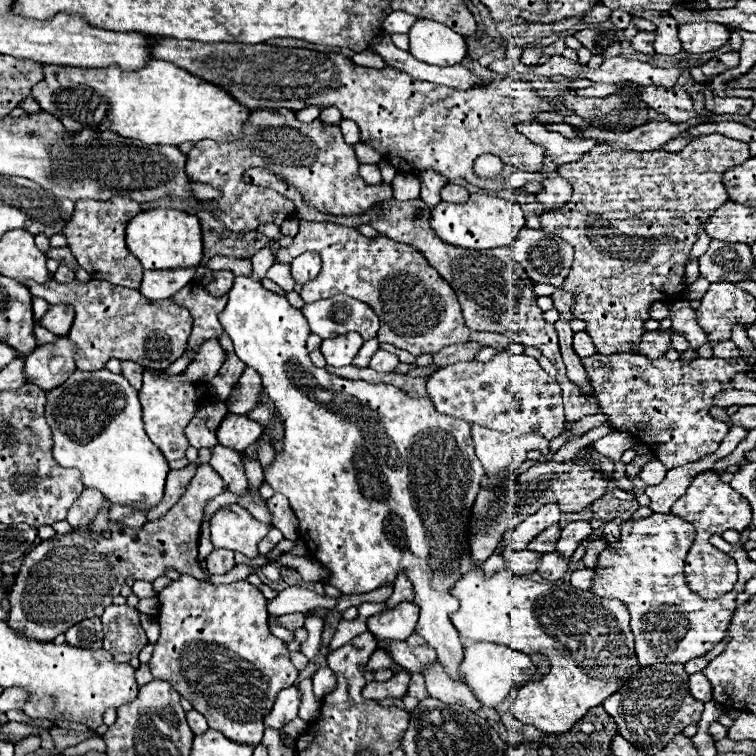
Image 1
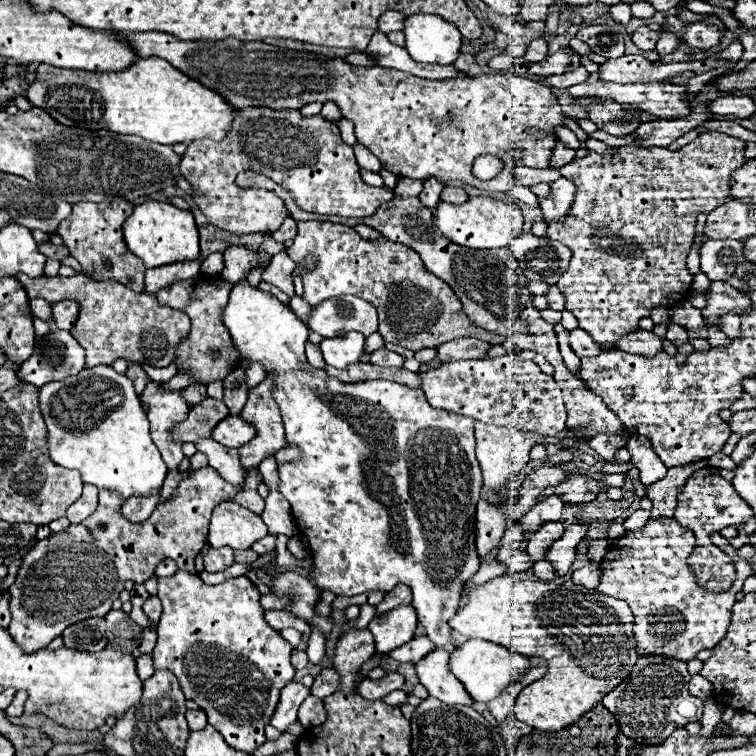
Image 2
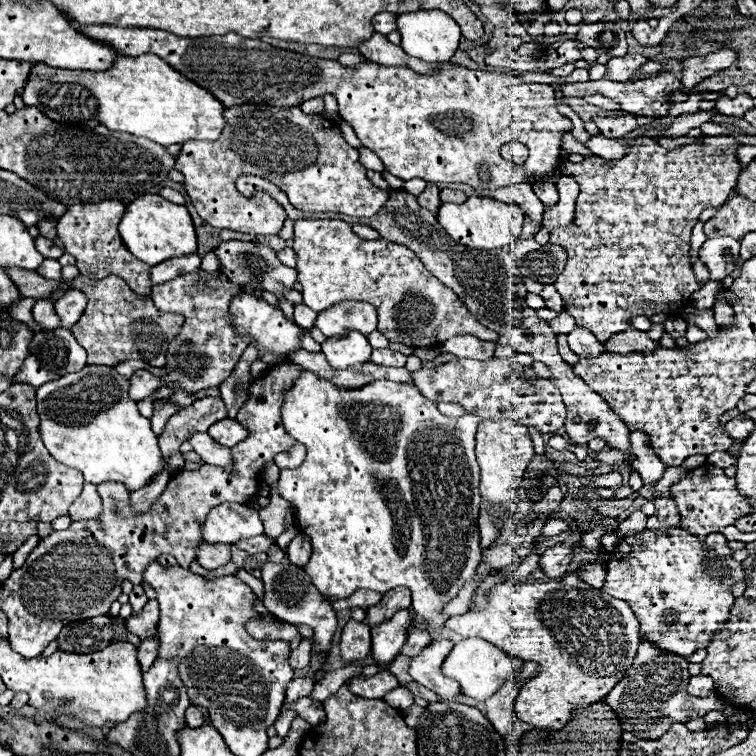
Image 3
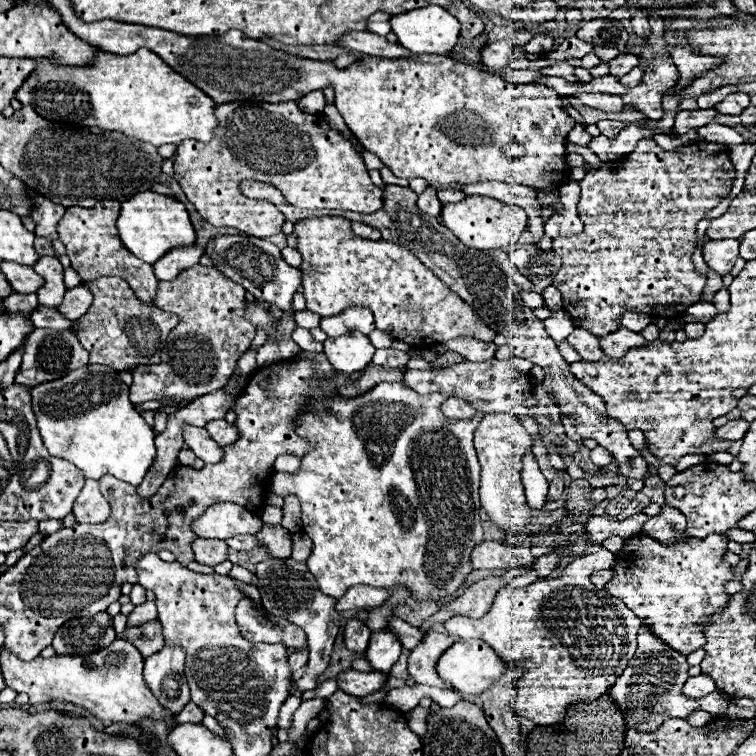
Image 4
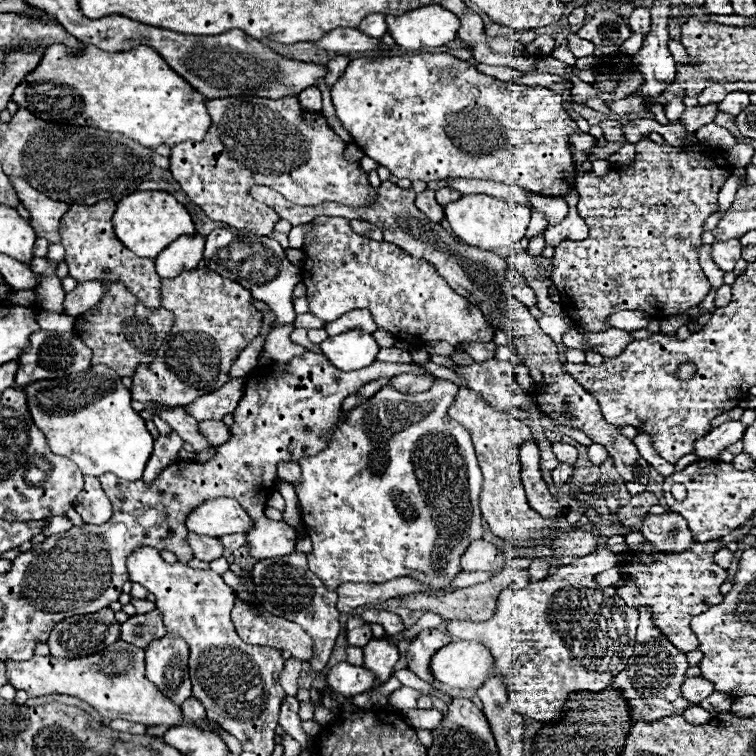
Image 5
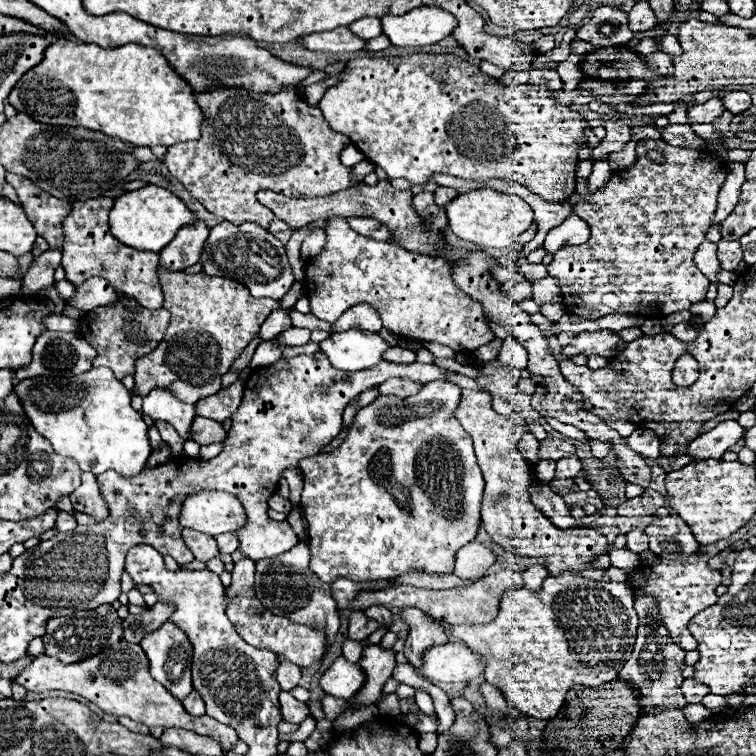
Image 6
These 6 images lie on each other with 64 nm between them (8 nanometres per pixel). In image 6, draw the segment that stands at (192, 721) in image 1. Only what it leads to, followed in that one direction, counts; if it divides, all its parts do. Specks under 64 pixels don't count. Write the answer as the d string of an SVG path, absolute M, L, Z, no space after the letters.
M190 692L184 700L182 700L184 708L188 714L192 716L204 716L204 700L200 700L198 692Z

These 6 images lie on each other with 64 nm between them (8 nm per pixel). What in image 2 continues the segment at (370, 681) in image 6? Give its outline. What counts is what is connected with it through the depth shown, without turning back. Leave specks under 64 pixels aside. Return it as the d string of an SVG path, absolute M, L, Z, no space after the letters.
M402 604L388 614L372 618L368 630L374 634L376 652L388 654L392 648L410 642L416 630L416 622L416 610L410 604Z

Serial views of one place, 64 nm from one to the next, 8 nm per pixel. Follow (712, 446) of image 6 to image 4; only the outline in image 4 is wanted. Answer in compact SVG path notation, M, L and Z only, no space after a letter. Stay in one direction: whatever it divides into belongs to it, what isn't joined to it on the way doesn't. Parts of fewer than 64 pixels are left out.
M730 420L728 424L724 424L722 428L718 428L716 430L716 438L722 438L722 440L742 440L744 436L746 436L746 432L748 432L748 428L750 428L750 422L746 422L746 420Z

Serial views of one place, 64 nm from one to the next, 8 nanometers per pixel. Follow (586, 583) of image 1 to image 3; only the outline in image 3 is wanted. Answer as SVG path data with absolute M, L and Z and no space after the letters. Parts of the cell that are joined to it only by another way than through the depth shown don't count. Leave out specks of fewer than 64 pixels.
M590 564L590 566L586 566L586 568L576 570L576 574L578 574L584 582L588 582L590 586L594 586L594 588L602 588L604 578L606 578L606 570L604 570L602 564Z

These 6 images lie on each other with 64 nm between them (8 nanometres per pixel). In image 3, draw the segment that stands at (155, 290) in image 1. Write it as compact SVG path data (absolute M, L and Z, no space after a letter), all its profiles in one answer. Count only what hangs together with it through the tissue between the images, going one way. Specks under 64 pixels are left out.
M198 254L180 256L180 258L166 260L164 264L158 264L156 268L150 268L150 280L152 280L152 286L156 286L156 284L164 284L168 280L174 280L176 276L192 274L198 268L200 268L200 256Z

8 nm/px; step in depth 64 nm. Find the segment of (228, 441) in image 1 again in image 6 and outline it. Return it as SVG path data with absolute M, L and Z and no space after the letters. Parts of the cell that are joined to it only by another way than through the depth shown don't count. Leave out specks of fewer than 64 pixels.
M194 418L192 424L192 440L198 444L216 444L222 442L226 438L224 426L218 424L216 420L208 420L208 418Z

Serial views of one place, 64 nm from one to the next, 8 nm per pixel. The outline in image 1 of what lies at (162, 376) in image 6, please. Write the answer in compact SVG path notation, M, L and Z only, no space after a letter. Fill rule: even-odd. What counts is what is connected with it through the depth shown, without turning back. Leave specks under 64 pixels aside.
M190 282L188 286L184 286L184 290L176 292L172 298L176 300L176 304L188 308L194 318L194 328L188 340L188 348L198 348L208 338L212 336L218 338L224 334L218 322L218 314L226 306L226 296L212 298L210 294L206 294L206 290L196 286L196 282ZM124 360L120 366L122 366L122 376L124 376L124 378L126 378L126 380L136 388L136 390L140 390L144 368L140 368L140 364L130 362L130 360Z

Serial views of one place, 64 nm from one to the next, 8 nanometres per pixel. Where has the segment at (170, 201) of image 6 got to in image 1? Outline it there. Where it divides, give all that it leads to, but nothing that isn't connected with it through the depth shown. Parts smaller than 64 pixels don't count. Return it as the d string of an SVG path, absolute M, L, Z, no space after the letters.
M156 208L140 212L126 226L128 250L142 262L146 270L176 270L176 268L196 268L202 260L202 230L200 220L192 214Z

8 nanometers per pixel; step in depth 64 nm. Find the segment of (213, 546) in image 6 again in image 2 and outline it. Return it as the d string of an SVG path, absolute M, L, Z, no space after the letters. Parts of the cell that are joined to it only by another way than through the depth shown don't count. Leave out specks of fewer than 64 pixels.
M210 548L208 554L204 556L206 572L222 572L232 564L234 564L232 548Z

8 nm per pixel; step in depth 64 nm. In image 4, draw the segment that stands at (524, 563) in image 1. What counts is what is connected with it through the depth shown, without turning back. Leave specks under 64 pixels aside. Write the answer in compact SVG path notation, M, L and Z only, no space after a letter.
M488 540L474 548L472 552L472 568L474 570L498 570L508 568L514 562L514 554L506 544Z

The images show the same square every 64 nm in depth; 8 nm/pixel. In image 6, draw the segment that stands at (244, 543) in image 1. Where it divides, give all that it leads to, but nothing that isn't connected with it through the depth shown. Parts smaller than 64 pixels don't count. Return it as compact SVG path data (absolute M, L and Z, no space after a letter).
M202 492L184 500L180 524L208 536L218 536L240 530L246 524L246 512L236 496L228 492Z

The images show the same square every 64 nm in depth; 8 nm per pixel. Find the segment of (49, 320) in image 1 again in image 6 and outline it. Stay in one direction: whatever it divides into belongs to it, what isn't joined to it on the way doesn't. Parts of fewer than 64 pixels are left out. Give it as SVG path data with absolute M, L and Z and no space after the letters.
M86 280L82 286L76 288L76 292L66 304L76 310L90 312L98 306L108 306L114 300L116 300L116 290L108 284L108 280Z

